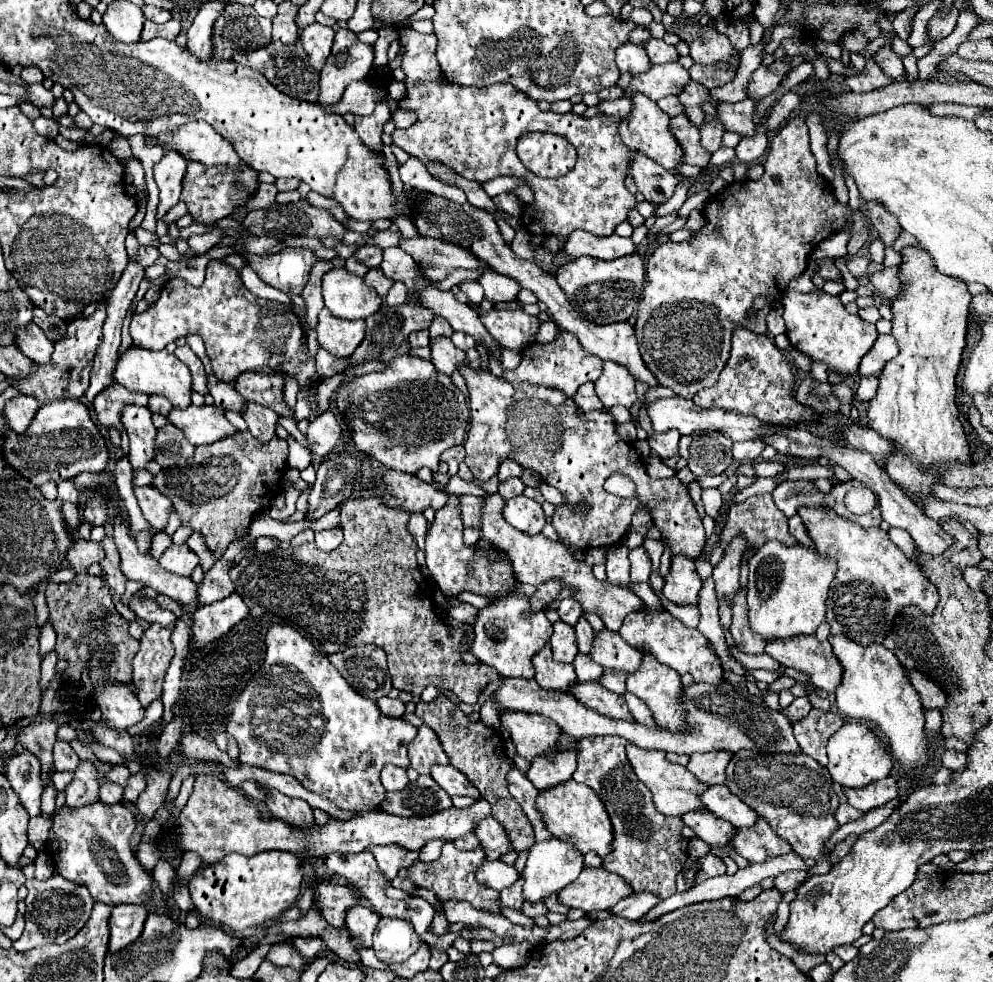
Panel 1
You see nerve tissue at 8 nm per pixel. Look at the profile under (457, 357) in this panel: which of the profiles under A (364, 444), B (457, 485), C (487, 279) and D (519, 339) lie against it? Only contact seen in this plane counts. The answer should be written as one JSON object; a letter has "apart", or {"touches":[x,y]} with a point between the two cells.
{"A":{"touches":[437,369]},"B":"apart","C":"apart","D":"apart"}

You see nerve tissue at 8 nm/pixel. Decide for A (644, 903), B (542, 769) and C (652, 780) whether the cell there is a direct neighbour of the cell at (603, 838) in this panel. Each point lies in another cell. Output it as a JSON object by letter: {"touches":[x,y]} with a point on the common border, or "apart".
{"A":"apart","B":{"touches":[554,785]},"C":"apart"}

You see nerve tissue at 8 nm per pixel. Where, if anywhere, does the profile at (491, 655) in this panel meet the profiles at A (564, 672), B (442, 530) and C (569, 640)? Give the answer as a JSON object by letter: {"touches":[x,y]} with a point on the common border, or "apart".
{"A":{"touches":[534,655]},"B":{"touches":[503,593]},"C":{"touches":[552,632]}}

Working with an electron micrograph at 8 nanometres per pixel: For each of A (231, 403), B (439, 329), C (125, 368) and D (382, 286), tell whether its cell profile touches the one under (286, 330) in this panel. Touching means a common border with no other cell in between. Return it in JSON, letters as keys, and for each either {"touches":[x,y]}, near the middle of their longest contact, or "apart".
{"A":{"touches":[221,379]},"B":"apart","C":{"touches":[148,349]},"D":"apart"}

